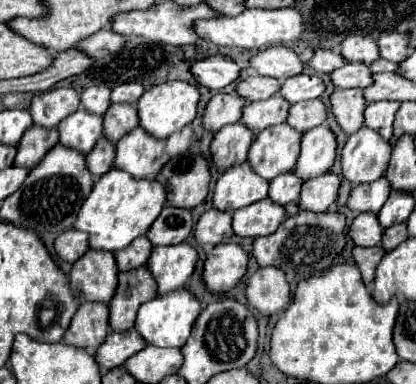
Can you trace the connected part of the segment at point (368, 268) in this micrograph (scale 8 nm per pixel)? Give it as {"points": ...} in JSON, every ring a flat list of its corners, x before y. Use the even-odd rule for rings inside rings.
{"points":[[356,246,354,252,352,252,352,258,362,274,362,282,368,286,372,280,374,280,374,272,376,272,376,266,378,262,382,260,384,256,384,250,382,246,374,246,374,248,360,248]]}

